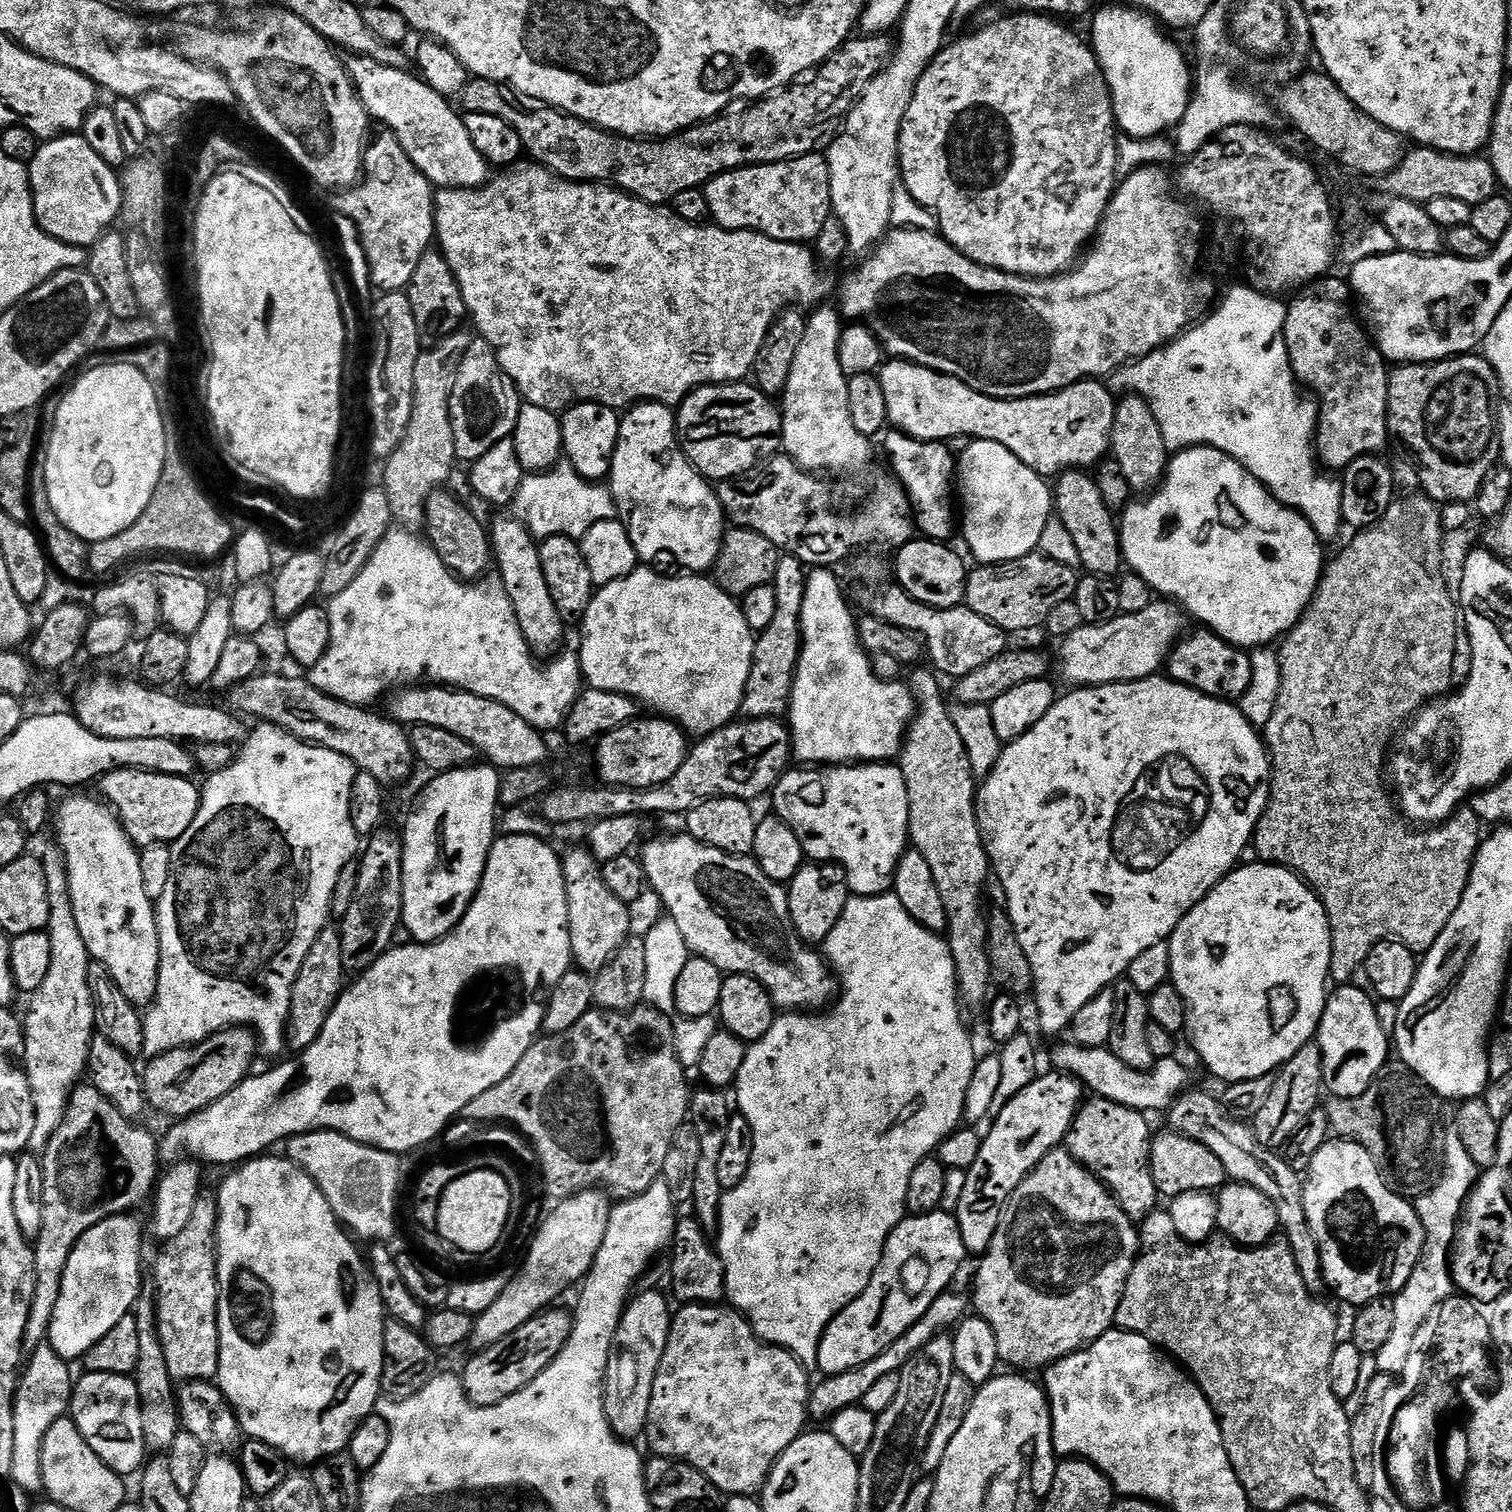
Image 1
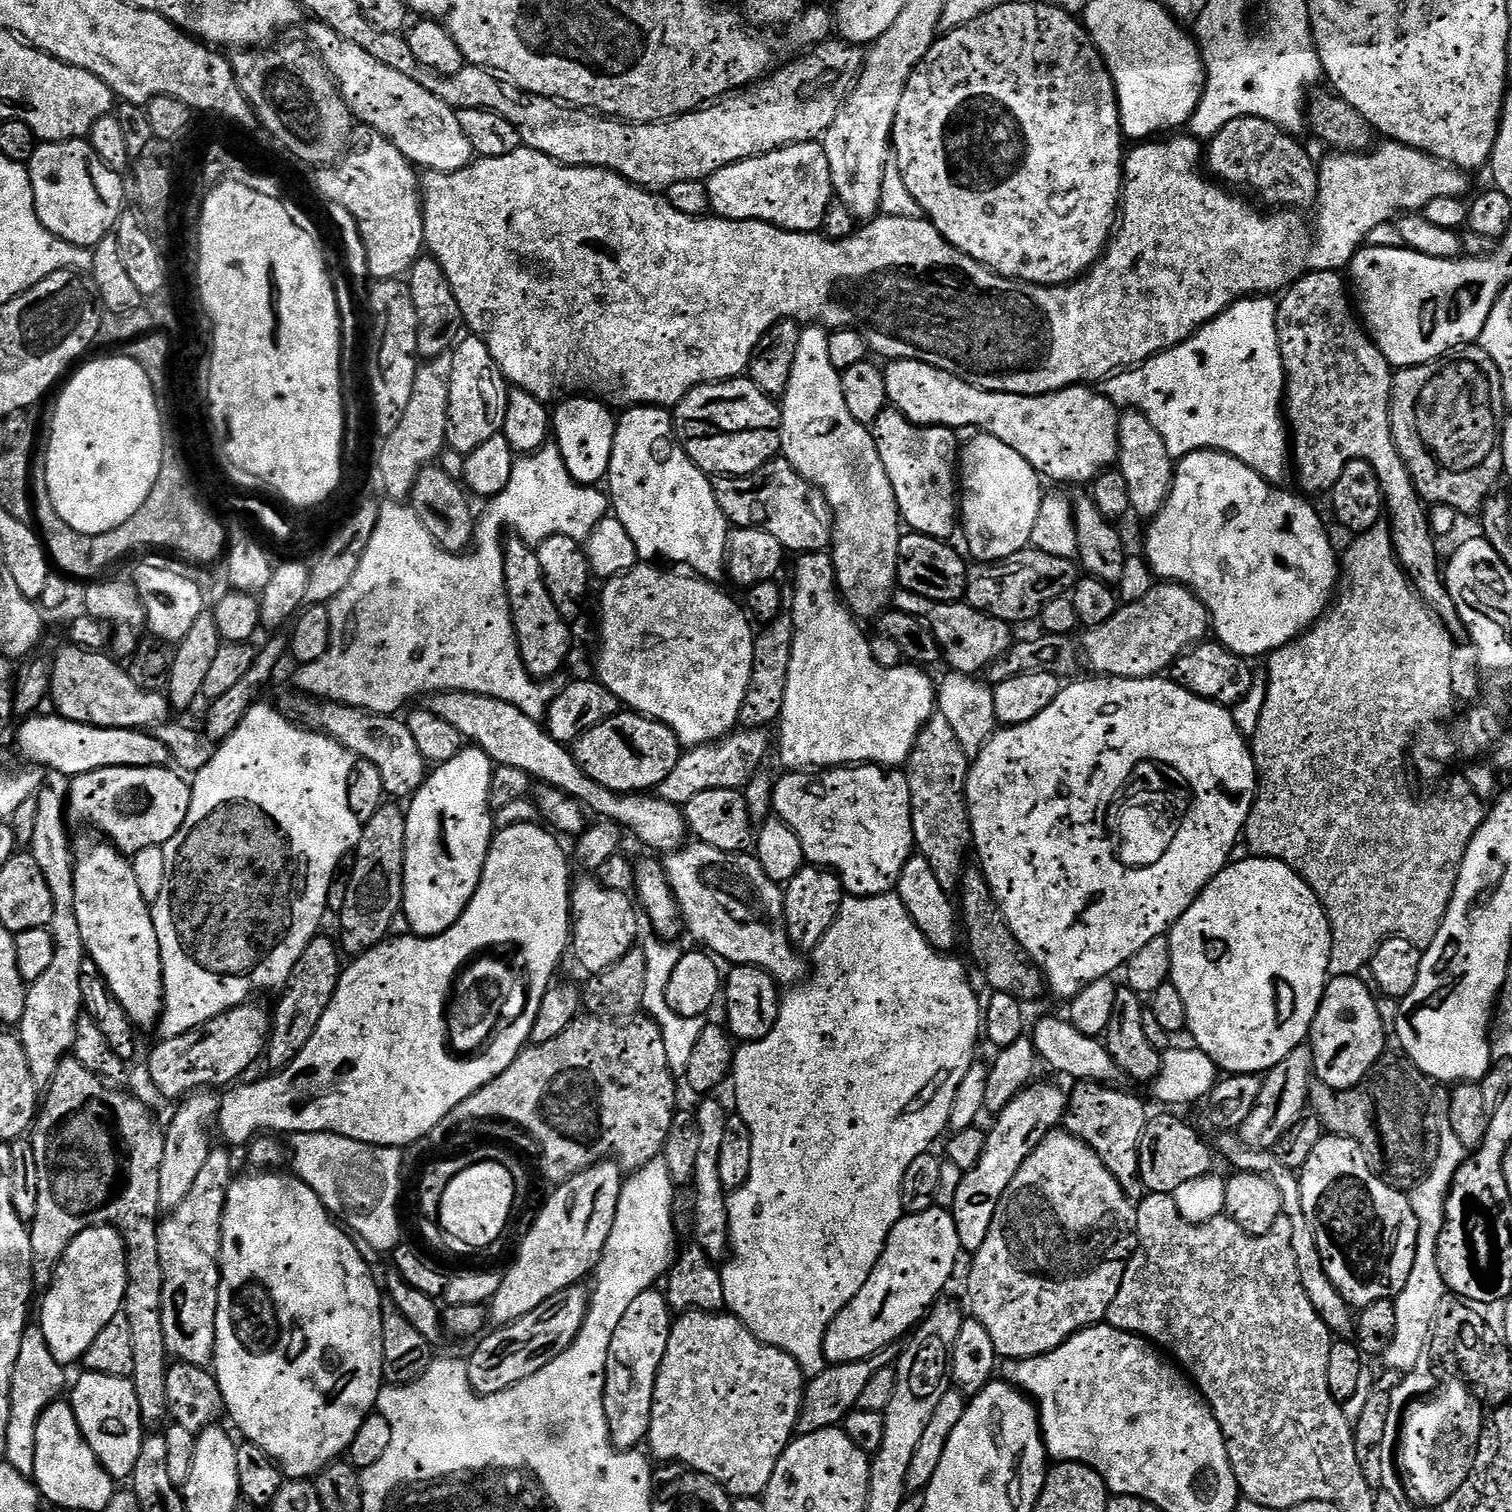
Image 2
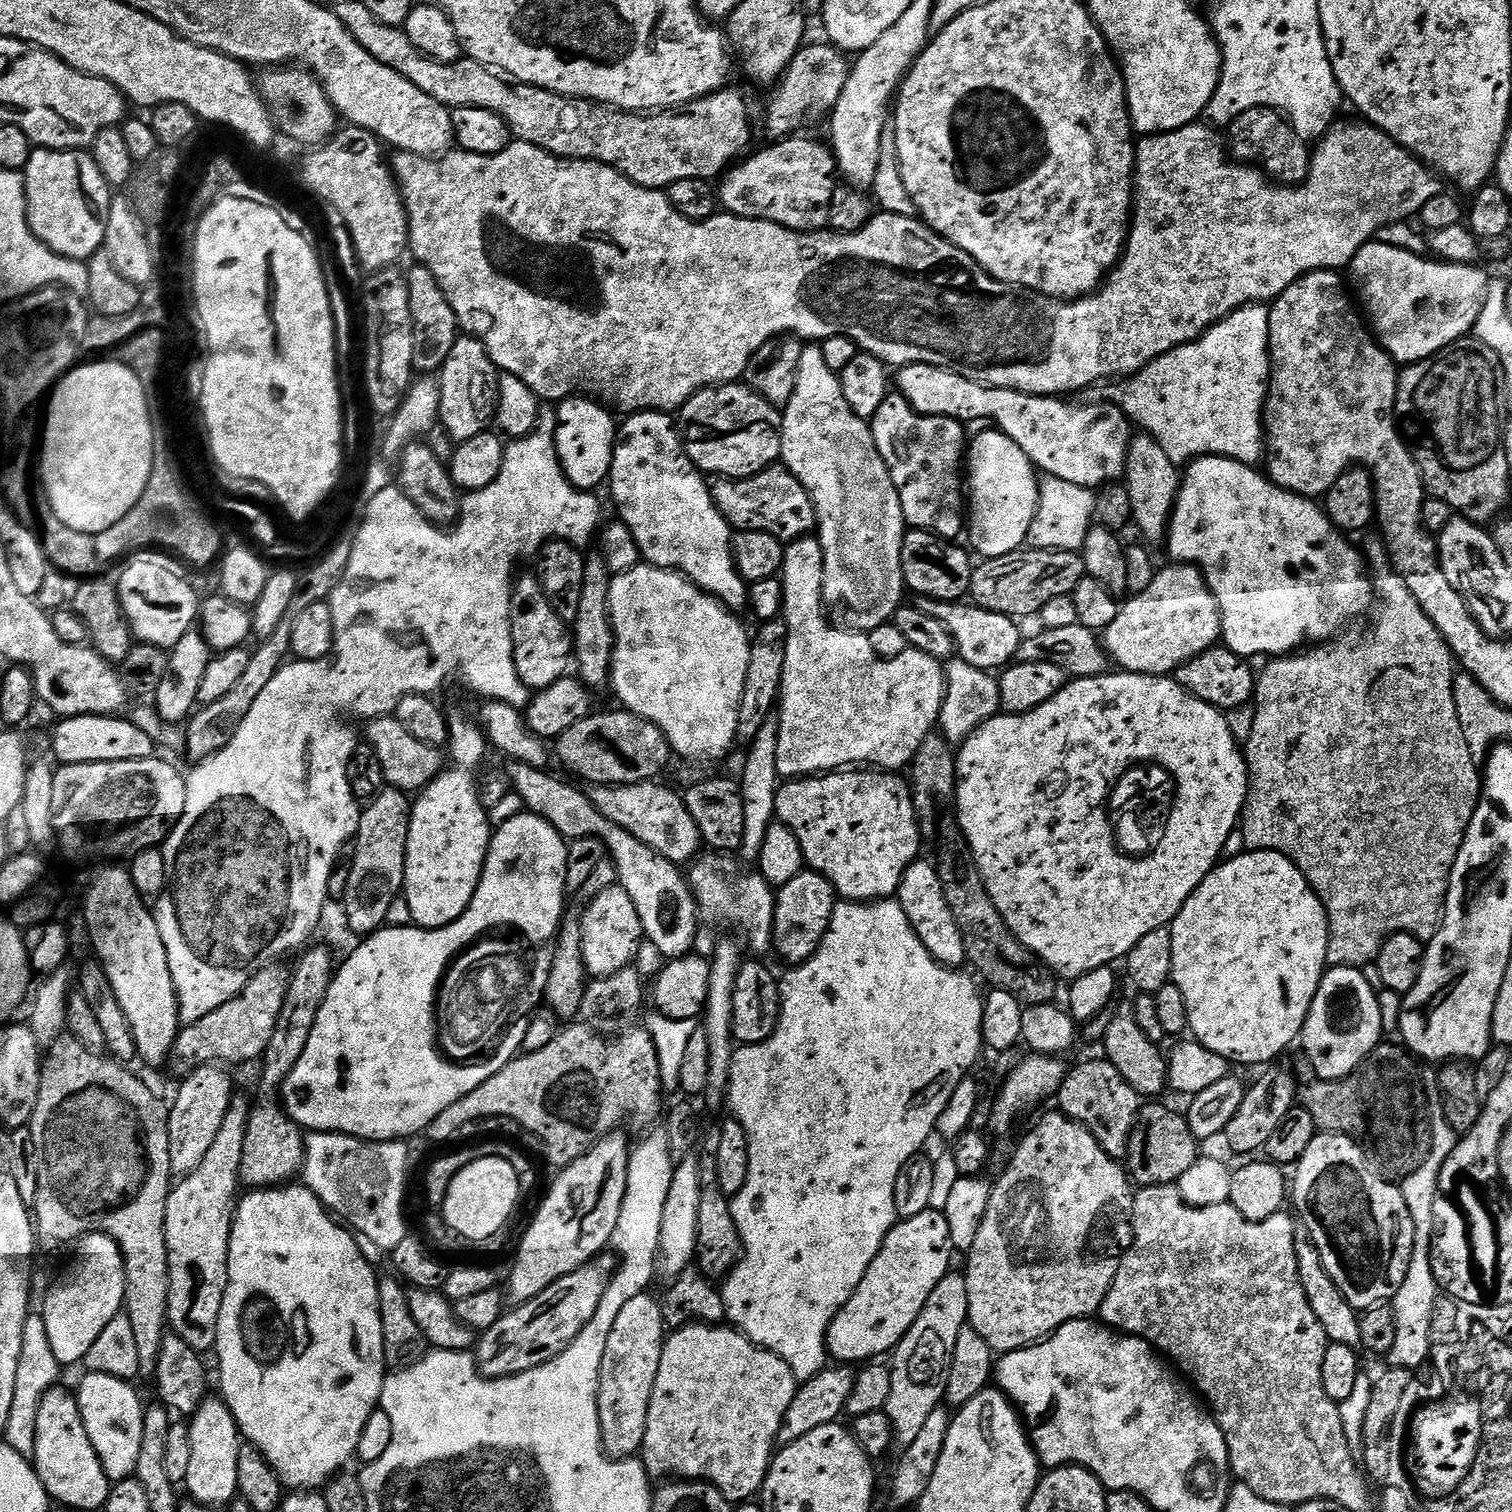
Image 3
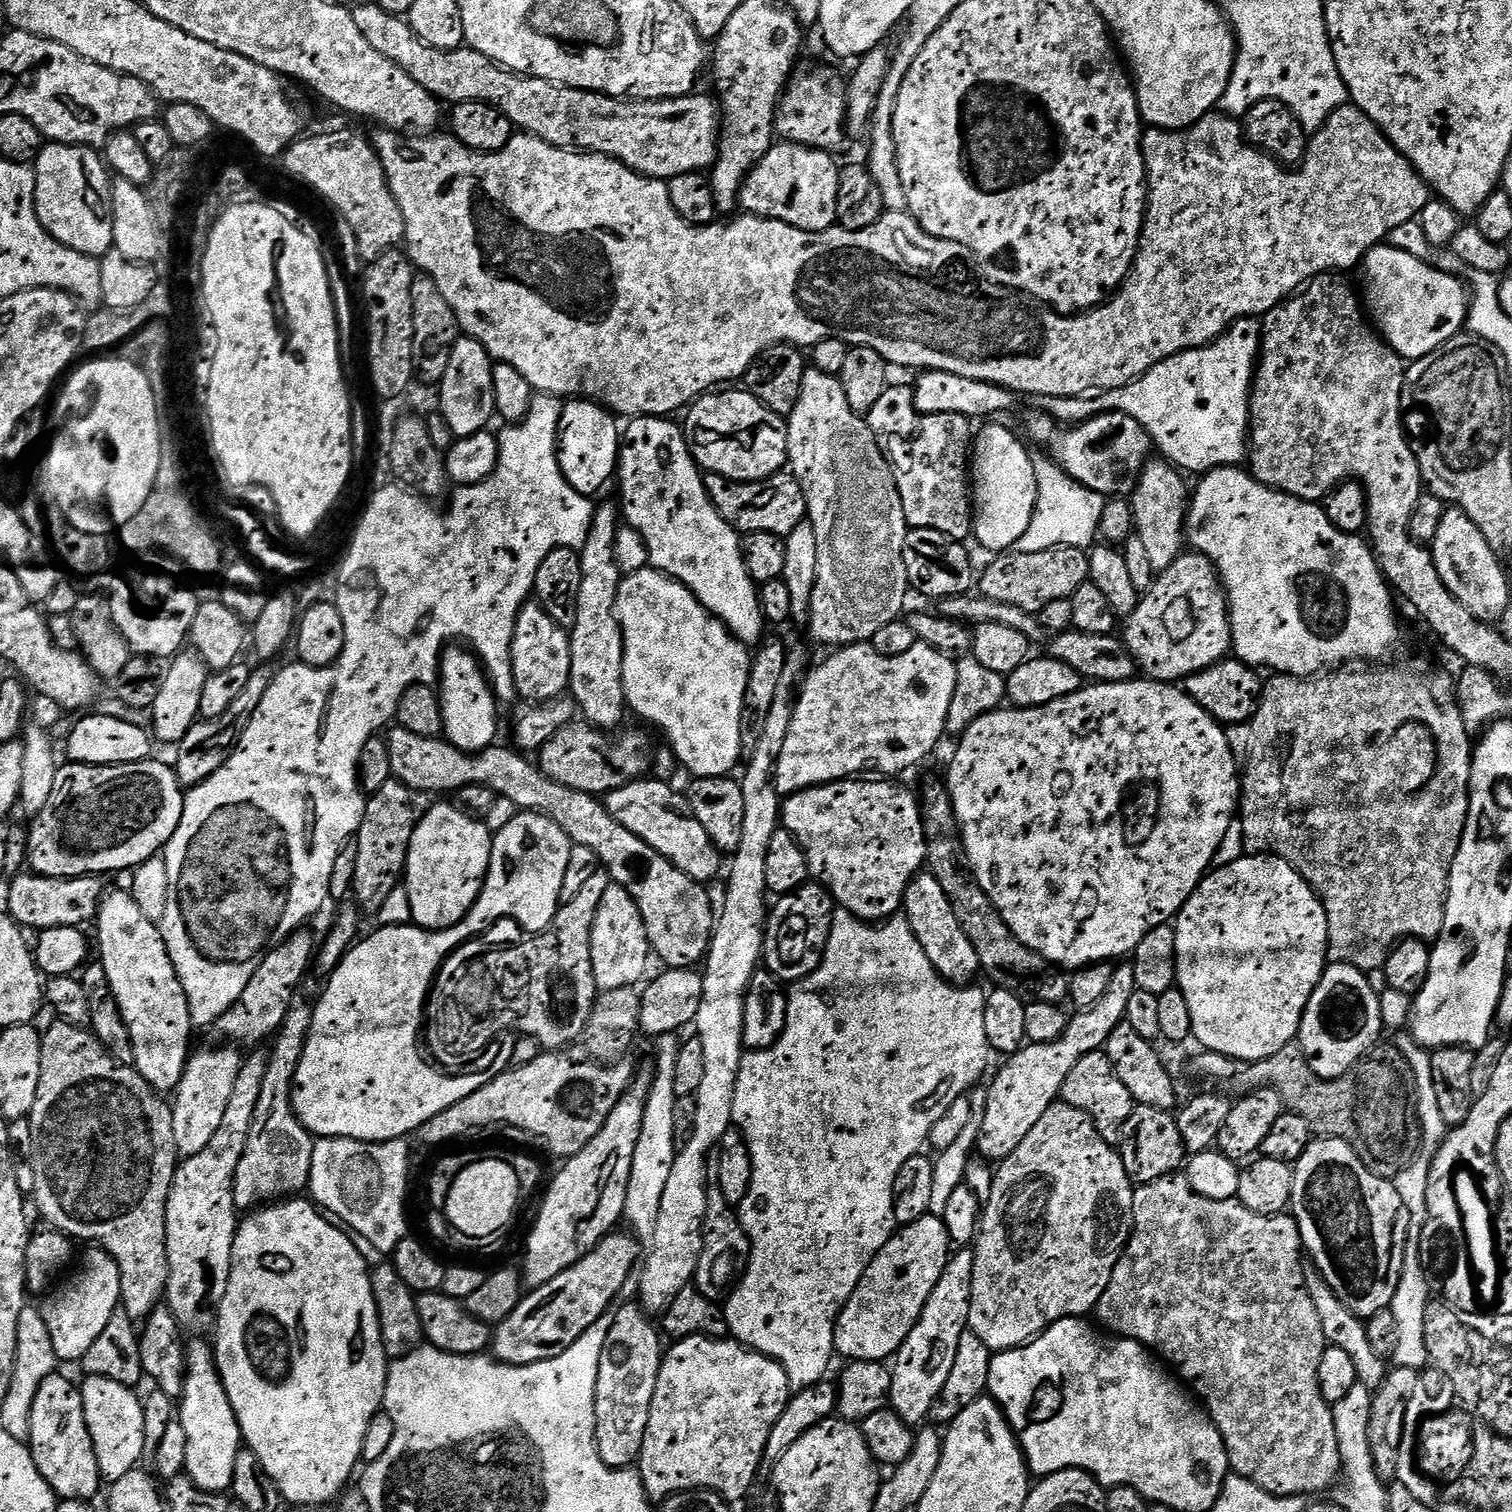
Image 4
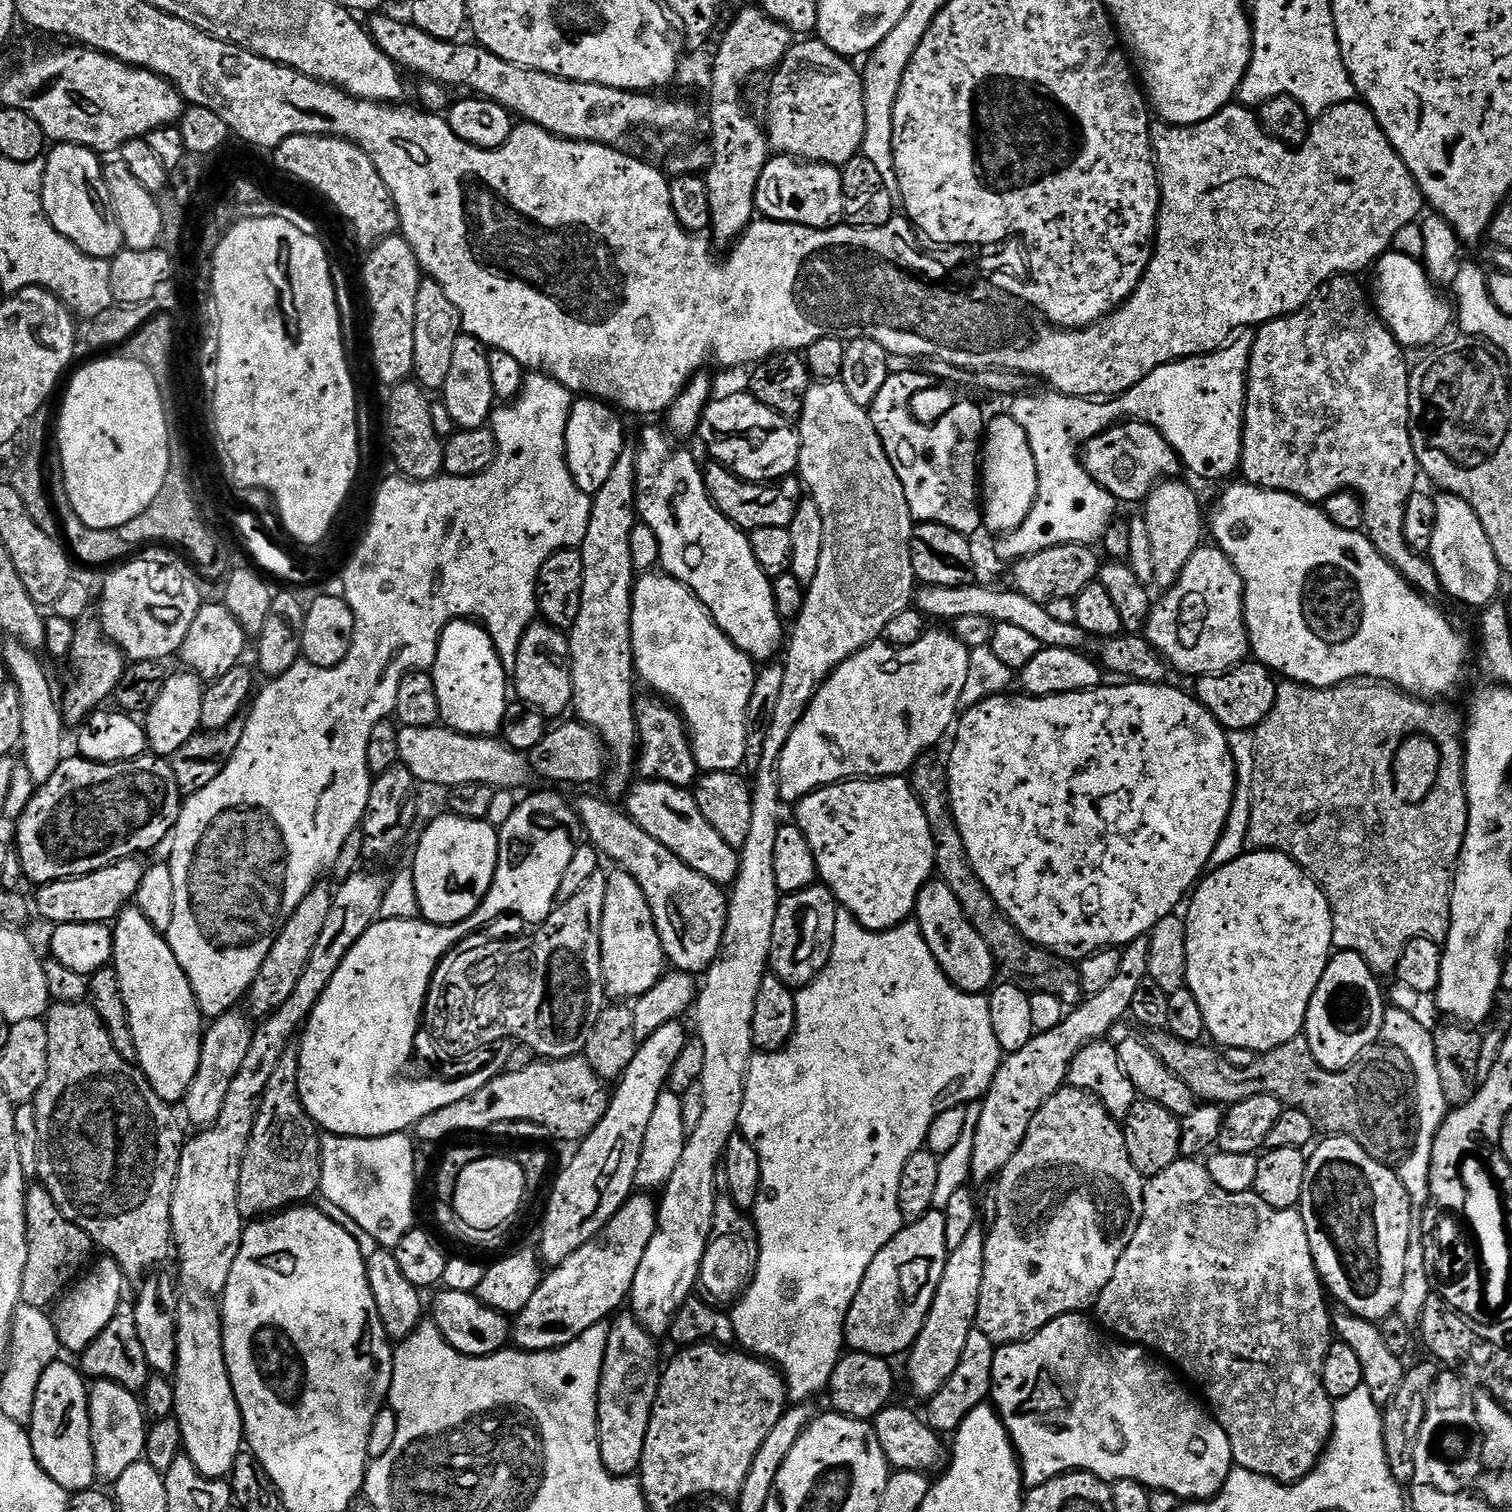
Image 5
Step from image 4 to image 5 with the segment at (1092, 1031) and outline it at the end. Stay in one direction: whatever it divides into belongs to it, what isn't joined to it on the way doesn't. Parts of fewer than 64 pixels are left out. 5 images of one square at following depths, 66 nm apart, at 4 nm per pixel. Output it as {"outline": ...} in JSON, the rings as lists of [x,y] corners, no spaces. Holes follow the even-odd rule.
{"outline":[[[1133,942],[1120,952],[1118,970],[1110,978],[1107,986],[1095,994],[1089,995],[1083,1002],[1075,1005],[1053,1029],[1033,1035],[1026,1046],[1017,1052],[1009,1052],[1001,1059],[1000,1069],[992,1079],[992,1085],[982,1097],[978,1126],[974,1130],[974,1148],[972,1150],[973,1181],[984,1184],[995,1181],[1010,1158],[1024,1141],[1030,1122],[1048,1097],[1059,1088],[1065,1087],[1068,1079],[1068,1063],[1085,1044],[1107,1037],[1108,1031],[1123,1016],[1129,1015],[1134,993],[1144,983],[1148,974],[1148,945]]]}

